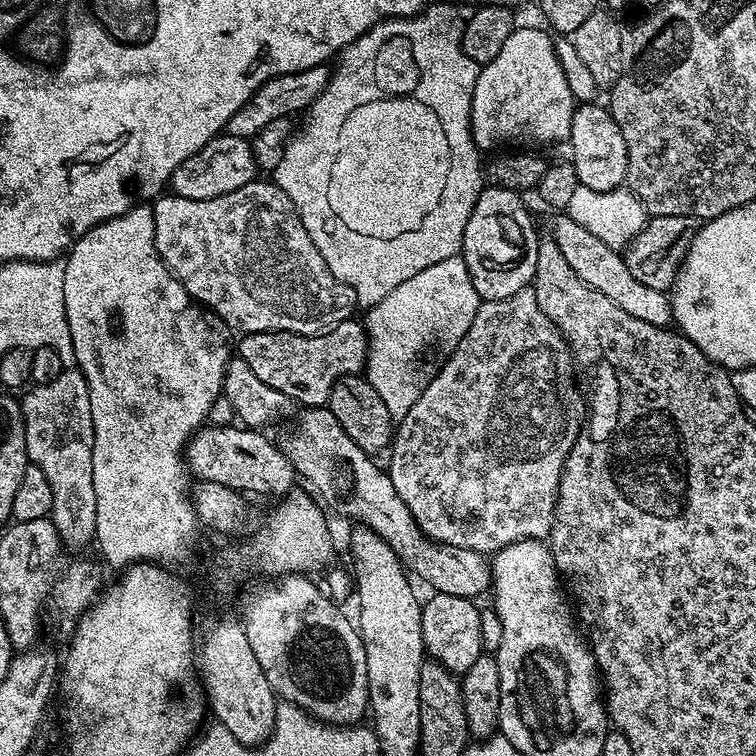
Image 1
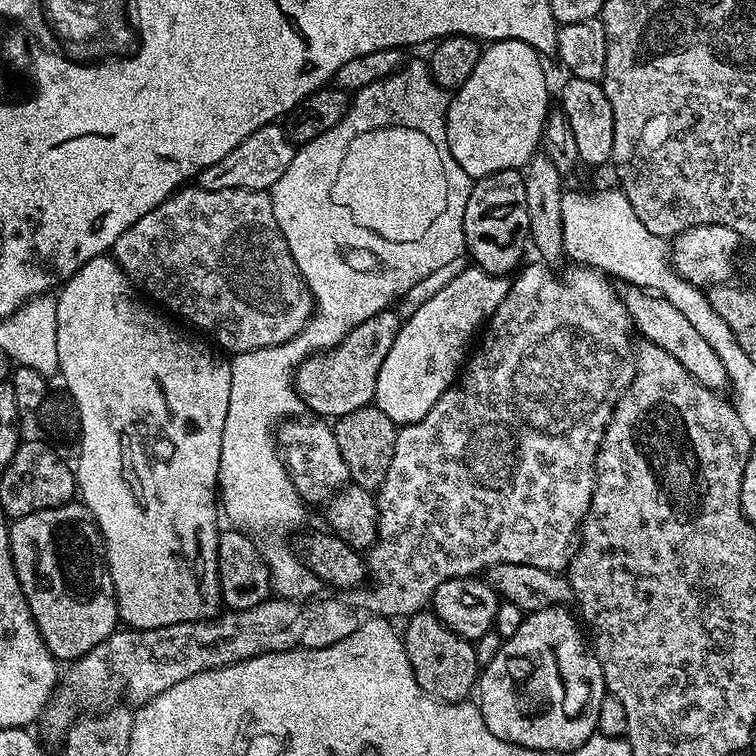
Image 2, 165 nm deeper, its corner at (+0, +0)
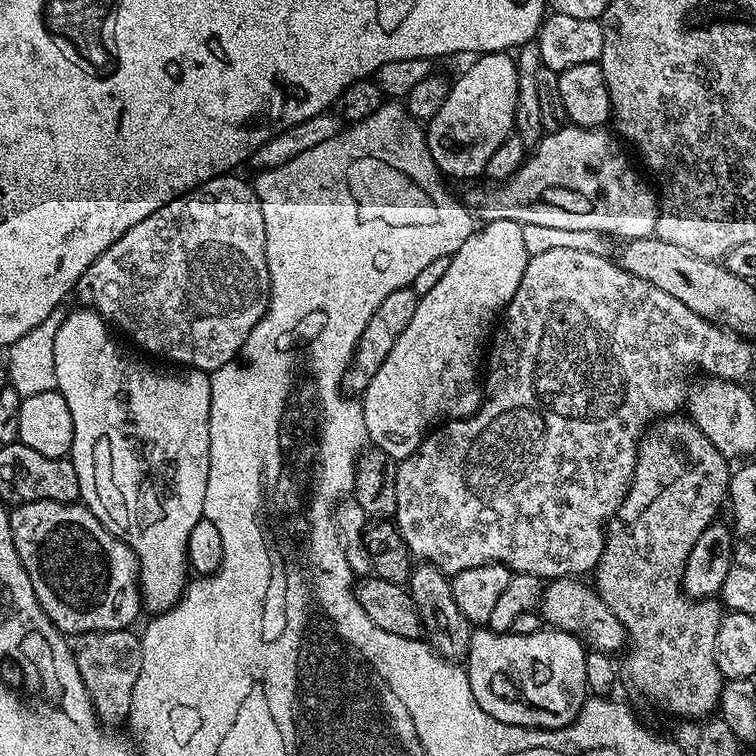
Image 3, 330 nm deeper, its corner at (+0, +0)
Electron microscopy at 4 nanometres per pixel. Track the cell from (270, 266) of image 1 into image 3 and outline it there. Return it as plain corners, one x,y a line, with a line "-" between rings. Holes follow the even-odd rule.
225,174
216,176
213,180
206,181
194,191
180,196
174,202
162,206
162,210
154,210
150,218
142,218
138,226
130,226
114,246
110,246
100,255
92,265
78,278
74,289
75,299
80,299
79,303
83,307
95,310
100,317
108,321
109,325
117,333
125,332
134,343
140,348
145,348
149,352
147,355
161,356
161,361
171,362
176,366
185,368
197,368
206,373
214,373
226,362
236,359
244,351
246,338
250,338
250,330
258,326
258,322
264,316
264,311
268,309
270,303
270,285
268,283
268,263
264,257
264,247
266,246
266,222
262,222
262,206
256,197
255,187
244,180
239,180
236,174

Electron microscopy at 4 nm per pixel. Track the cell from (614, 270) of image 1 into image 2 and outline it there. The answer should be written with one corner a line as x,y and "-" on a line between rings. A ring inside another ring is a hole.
629,284
623,289
622,299
635,331
641,332
647,343
662,346
666,354
674,354
674,358
678,358
678,362
682,362
682,366
686,366
686,370
690,370
690,374
694,374
694,378
698,378
702,386
717,390
729,387
726,366
722,366
722,360
718,358
718,354
714,354
710,342
706,342
706,338
698,334
696,327
682,315
682,310
676,309
665,296
653,294
647,288

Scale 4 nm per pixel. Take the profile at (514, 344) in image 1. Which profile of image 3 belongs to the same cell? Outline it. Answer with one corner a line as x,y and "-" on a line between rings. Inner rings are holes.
545,250
542,254
538,254
537,256
529,255
526,274
522,274
522,282
518,282
518,290
514,290
514,298
508,303
508,307
504,309
502,319
499,321
498,327
491,337
490,347
486,352
486,379
482,384
482,403
480,409
472,413
472,415
464,417
463,420
449,420
441,423
439,426
433,427
431,431
425,435
424,440
418,446
418,450
414,450
412,456
407,456
396,465
396,493
398,494
398,506
396,507
394,523
396,527
399,528
402,538
406,542
406,546
411,550
413,557
415,557
417,561
425,564
433,564
439,572
445,573
449,577
457,576
462,570
474,570
474,566
486,566
487,564
505,564
513,574
520,573
522,575
538,576
544,582
557,580
560,576
574,576
580,578
585,575
583,572
591,573
593,569
595,569
596,563
600,560
600,555
604,549
604,538
608,521
615,516
620,508
621,502
624,500
624,495
628,492
628,487
632,481
632,475
636,469
636,452
640,448
641,436
648,431
650,425
657,418
679,413
681,409
685,407
686,397
690,391
688,372
694,371
695,368
700,372
704,372
700,374
703,374
708,378
731,380
733,382
747,381
747,376
752,372
752,348
744,340
747,339
745,339
741,333
731,332
729,328
722,328
714,321
707,320
698,314
694,314
694,310
690,310
690,306
682,306
682,302
678,302
678,298
673,298
672,295
666,294
666,290
658,290
658,286
654,286
642,278
634,278
634,274
622,270
619,263
608,256
590,254
586,250

